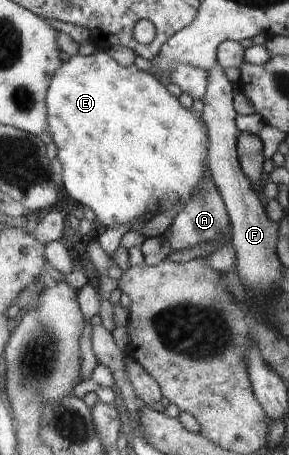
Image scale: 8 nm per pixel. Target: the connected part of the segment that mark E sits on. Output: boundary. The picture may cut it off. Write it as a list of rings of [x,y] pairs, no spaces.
[[[96,50],[92,55],[75,55],[68,62],[64,62],[54,74],[49,88],[47,89],[45,106],[48,112],[48,125],[52,134],[52,142],[56,144],[56,156],[63,166],[63,186],[69,193],[72,200],[82,206],[89,206],[95,213],[97,222],[105,228],[113,228],[121,225],[129,225],[143,219],[145,216],[157,215],[165,212],[168,208],[184,202],[193,196],[193,193],[204,181],[208,172],[208,134],[206,124],[200,117],[196,117],[189,109],[185,109],[179,99],[167,91],[167,87],[151,73],[139,70],[134,64],[131,66],[121,66],[113,60],[107,52]]]

